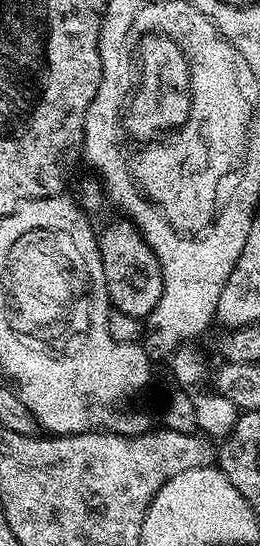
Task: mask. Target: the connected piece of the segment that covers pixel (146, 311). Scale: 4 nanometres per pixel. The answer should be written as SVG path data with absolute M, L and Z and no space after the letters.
M128 218L120 219L111 221L99 232L105 292L109 295L110 305L123 314L146 318L155 309L163 294L163 274L151 246L145 241L136 224Z

